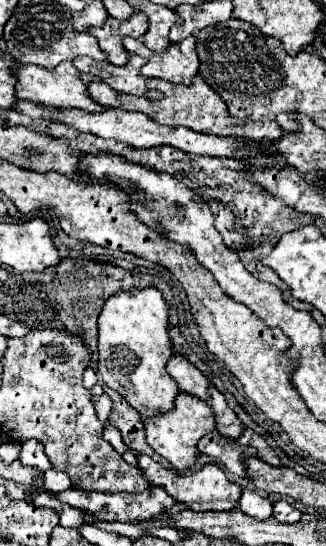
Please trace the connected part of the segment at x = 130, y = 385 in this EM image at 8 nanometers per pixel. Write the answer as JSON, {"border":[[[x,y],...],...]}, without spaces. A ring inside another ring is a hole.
{"border":[[[153,286],[147,288],[131,288],[131,290],[121,290],[119,294],[113,294],[105,300],[101,314],[99,314],[99,374],[103,378],[103,382],[117,390],[131,406],[135,406],[141,414],[149,416],[149,414],[163,414],[167,410],[173,408],[173,400],[179,394],[179,388],[175,386],[175,380],[167,374],[165,370],[165,362],[167,358],[171,358],[171,342],[169,342],[169,334],[167,334],[167,312],[169,306],[163,300],[161,292]]]}

